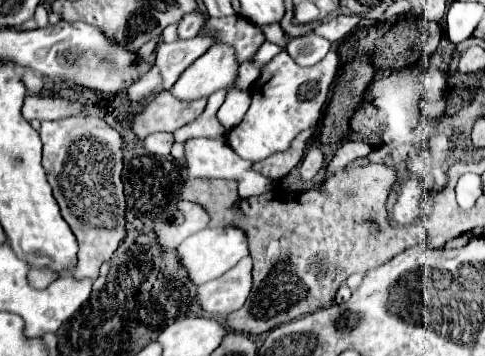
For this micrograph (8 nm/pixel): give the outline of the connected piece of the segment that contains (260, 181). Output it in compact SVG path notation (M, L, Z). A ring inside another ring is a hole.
M191 138L185 142L185 158L187 158L187 175L194 178L223 178L223 180L235 180L239 186L239 196L259 196L269 190L273 190L273 180L265 178L263 174L255 172L251 168L249 160L243 160L235 154L235 150L229 148L225 140L209 140L209 138Z

